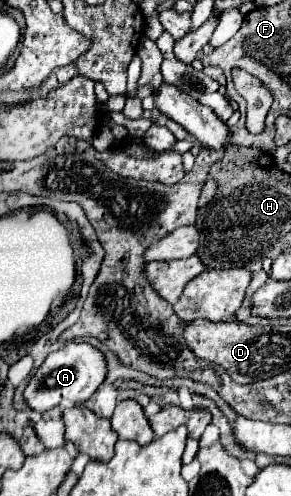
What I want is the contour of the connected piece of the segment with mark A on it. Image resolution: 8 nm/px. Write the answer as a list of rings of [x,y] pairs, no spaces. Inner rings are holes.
[[[68,343],[64,349],[50,353],[44,359],[44,363],[36,369],[36,373],[30,377],[24,389],[24,401],[30,409],[40,413],[60,405],[62,399],[80,403],[96,393],[104,377],[106,377],[106,361],[98,349],[94,349],[88,343]]]

